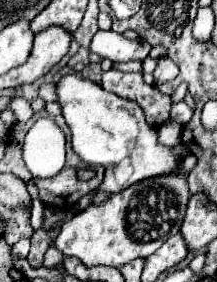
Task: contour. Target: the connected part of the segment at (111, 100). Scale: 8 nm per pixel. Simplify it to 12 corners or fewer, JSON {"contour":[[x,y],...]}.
{"contour":[[89,79],[57,83],[73,151],[109,169],[119,193],[179,171],[185,145],[161,145],[135,101]]}

